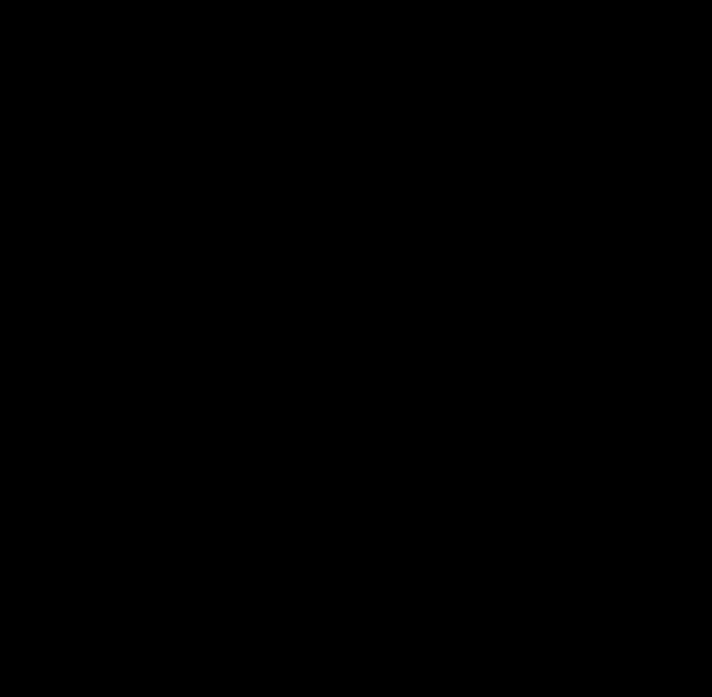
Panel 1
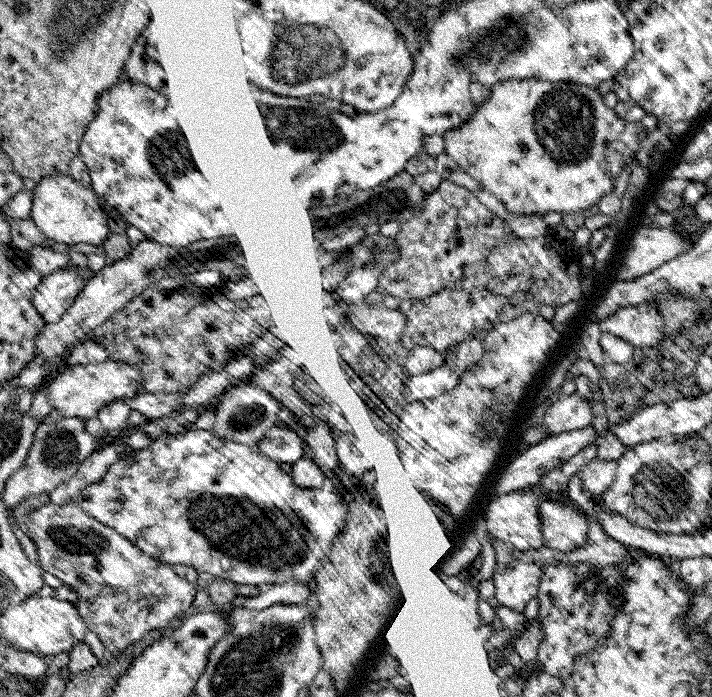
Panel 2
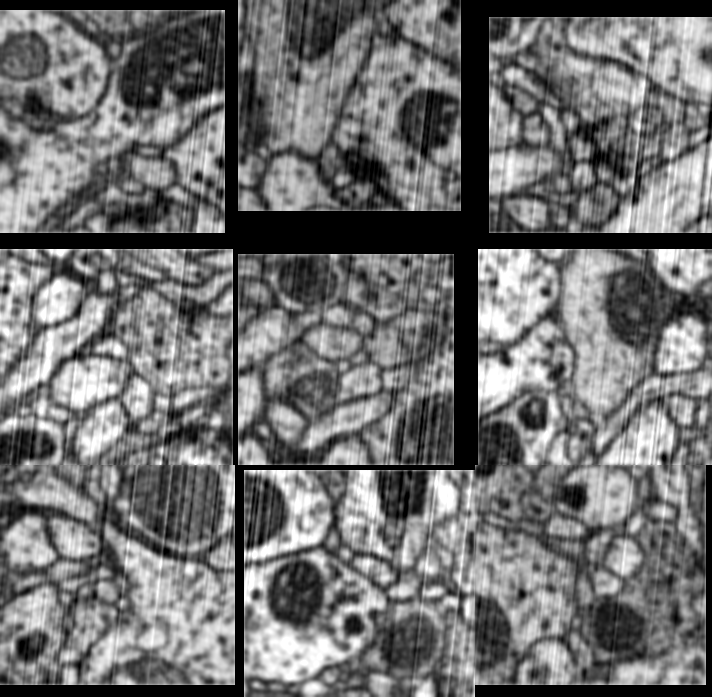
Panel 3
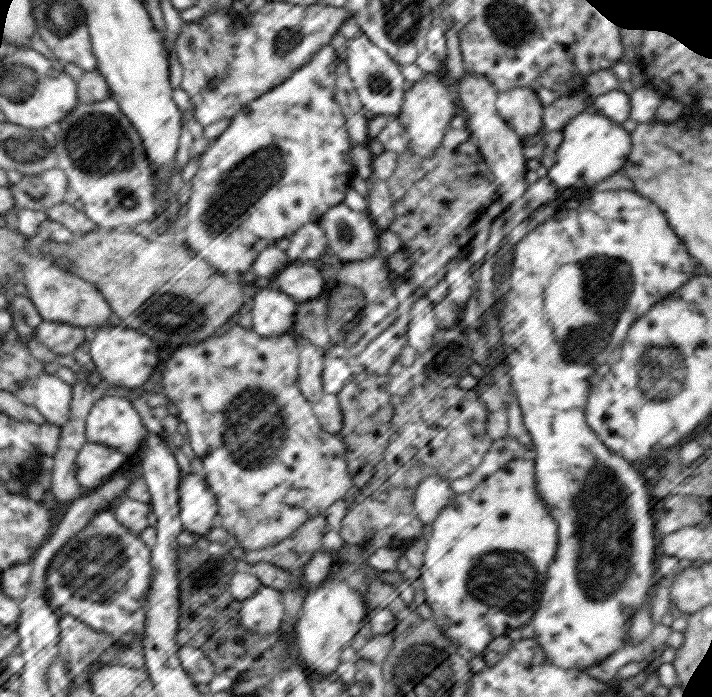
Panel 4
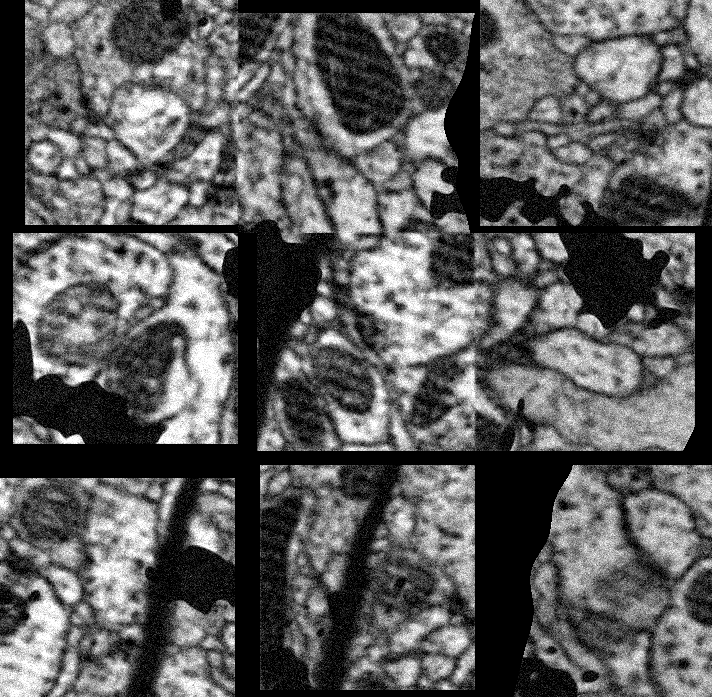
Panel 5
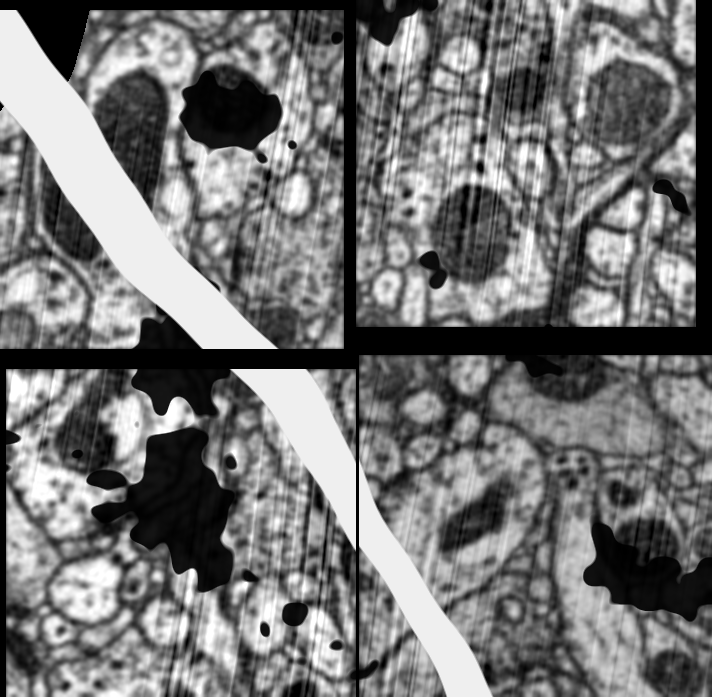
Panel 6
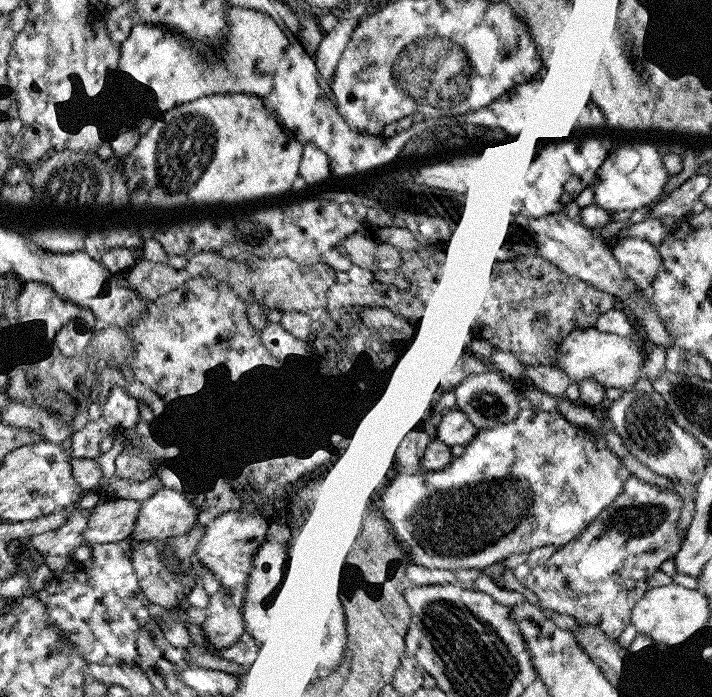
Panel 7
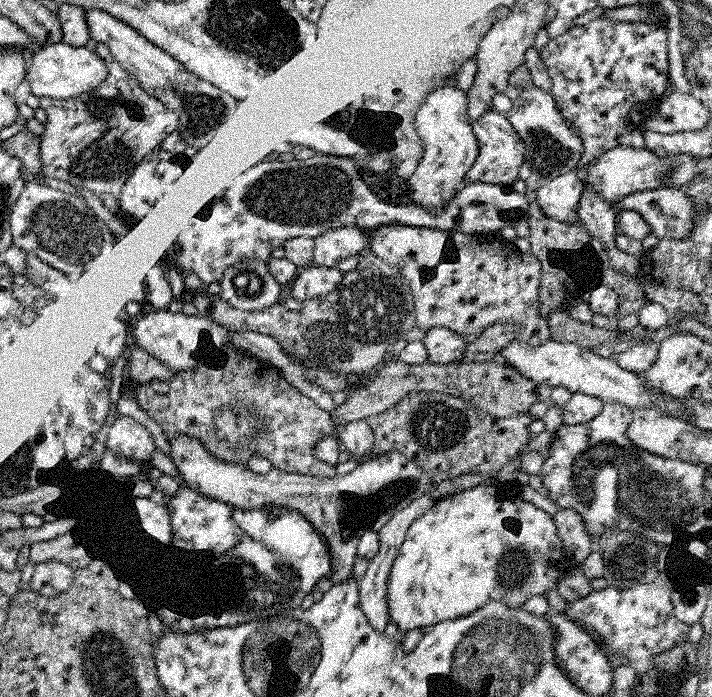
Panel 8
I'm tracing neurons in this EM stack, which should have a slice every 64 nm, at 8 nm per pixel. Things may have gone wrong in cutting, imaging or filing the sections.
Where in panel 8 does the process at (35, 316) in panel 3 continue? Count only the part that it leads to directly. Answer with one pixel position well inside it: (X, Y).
(127, 437)

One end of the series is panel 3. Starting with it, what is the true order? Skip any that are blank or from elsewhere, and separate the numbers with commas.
3, 6, 4, 2, 7, 5, 8

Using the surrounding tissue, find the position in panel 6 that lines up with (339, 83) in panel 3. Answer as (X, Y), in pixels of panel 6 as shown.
(13, 513)

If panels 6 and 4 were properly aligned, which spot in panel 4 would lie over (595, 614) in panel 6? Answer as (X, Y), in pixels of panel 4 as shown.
(140, 76)

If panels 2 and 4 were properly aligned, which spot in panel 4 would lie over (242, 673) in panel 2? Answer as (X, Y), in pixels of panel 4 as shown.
(110, 147)

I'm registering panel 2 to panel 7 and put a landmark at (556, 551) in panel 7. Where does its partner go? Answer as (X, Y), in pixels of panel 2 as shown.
(166, 566)

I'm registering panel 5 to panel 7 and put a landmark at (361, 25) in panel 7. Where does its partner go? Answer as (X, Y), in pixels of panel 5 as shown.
(64, 240)

